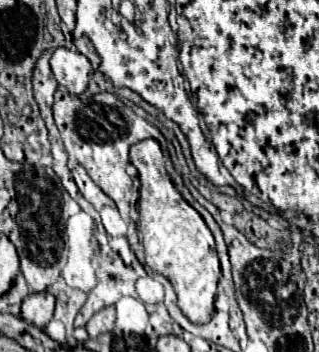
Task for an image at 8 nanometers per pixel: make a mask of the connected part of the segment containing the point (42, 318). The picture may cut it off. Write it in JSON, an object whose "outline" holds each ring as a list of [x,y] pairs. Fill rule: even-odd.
{"outline":[[[48,292],[30,294],[22,302],[22,320],[24,322],[44,328],[52,320],[52,314],[54,314],[54,296]]]}

